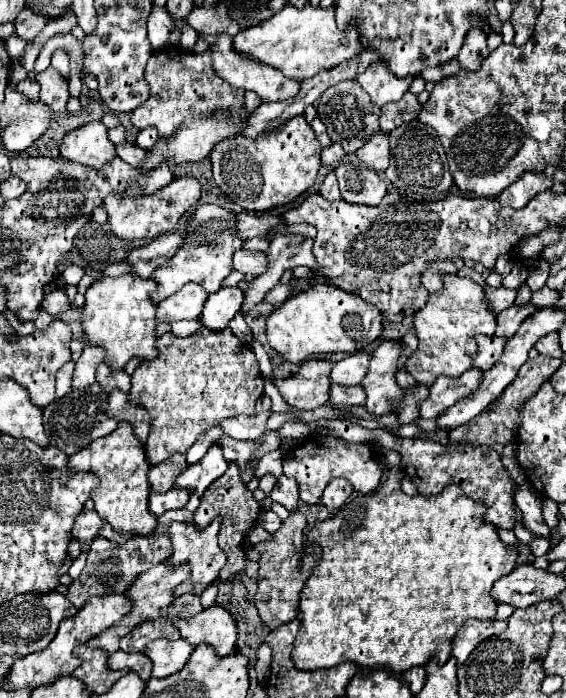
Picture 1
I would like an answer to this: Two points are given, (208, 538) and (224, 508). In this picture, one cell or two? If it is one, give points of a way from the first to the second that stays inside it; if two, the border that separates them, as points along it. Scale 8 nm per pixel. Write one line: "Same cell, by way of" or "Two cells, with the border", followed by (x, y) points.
Two cells, with the border (193, 521), (196, 527), (203, 529), (213, 520), (221, 520), (219, 544), (222, 551), (227, 555), (227, 561), (224, 568), (220, 571), (218, 580)

